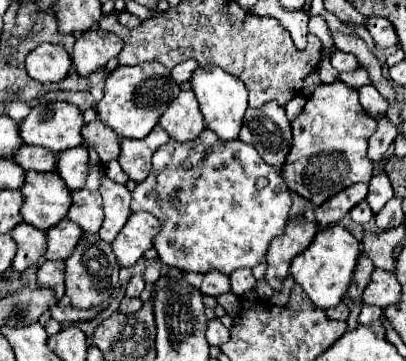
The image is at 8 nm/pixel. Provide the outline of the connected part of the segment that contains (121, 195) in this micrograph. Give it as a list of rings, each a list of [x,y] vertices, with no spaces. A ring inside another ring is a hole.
[[[87,145],[91,163],[96,165],[101,172],[101,195],[103,195],[103,209],[105,209],[105,221],[99,229],[99,237],[105,243],[113,243],[115,237],[119,235],[119,231],[125,227],[129,215],[131,215],[131,193],[127,191],[125,185],[119,185],[115,181],[111,181],[105,174],[104,166],[100,162],[99,155],[95,153],[95,149],[91,145]]]

